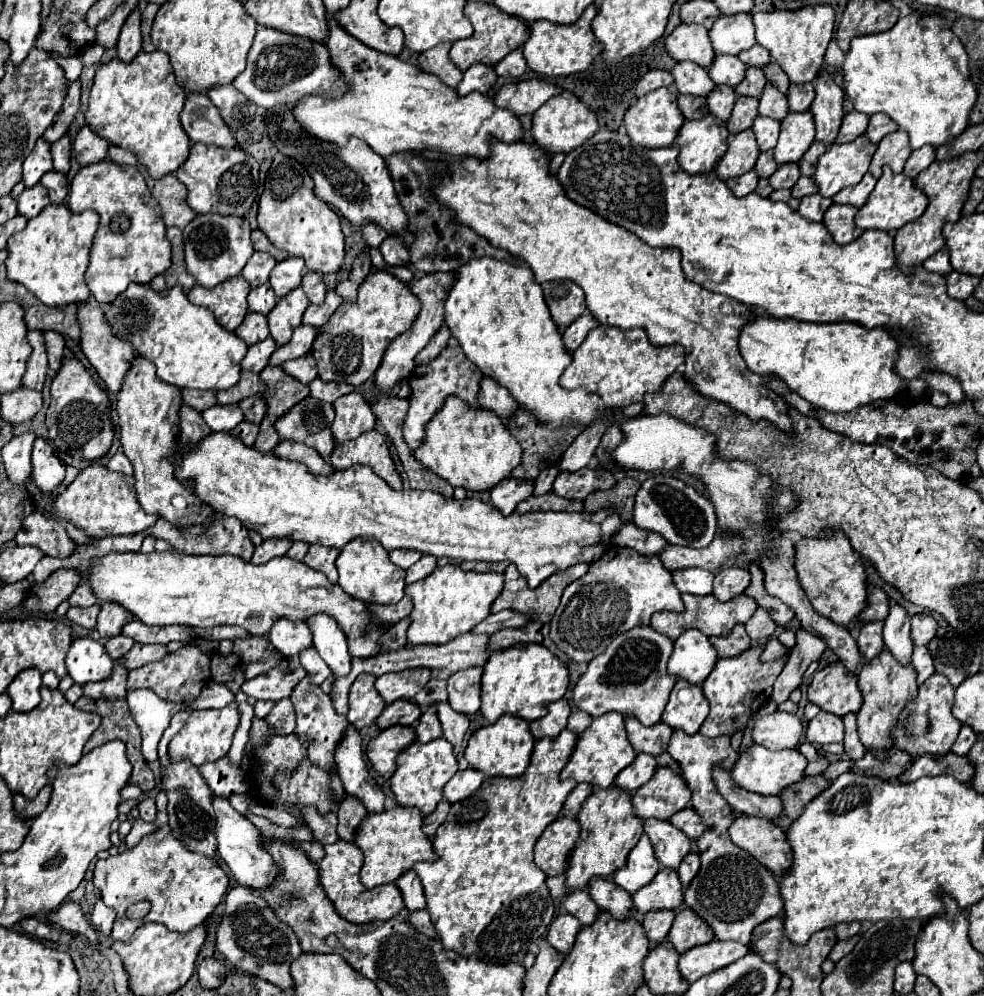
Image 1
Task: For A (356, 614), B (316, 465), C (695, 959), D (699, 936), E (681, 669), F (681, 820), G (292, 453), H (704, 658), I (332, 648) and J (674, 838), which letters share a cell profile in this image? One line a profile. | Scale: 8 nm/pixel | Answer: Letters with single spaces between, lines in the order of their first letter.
A
B G
C
D
E H
F
I
J

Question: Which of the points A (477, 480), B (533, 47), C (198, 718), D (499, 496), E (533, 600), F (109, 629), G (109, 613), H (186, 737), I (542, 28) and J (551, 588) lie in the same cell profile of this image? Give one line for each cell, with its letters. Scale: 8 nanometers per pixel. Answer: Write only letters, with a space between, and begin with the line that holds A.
A
B I
C H
D
E J
F G

